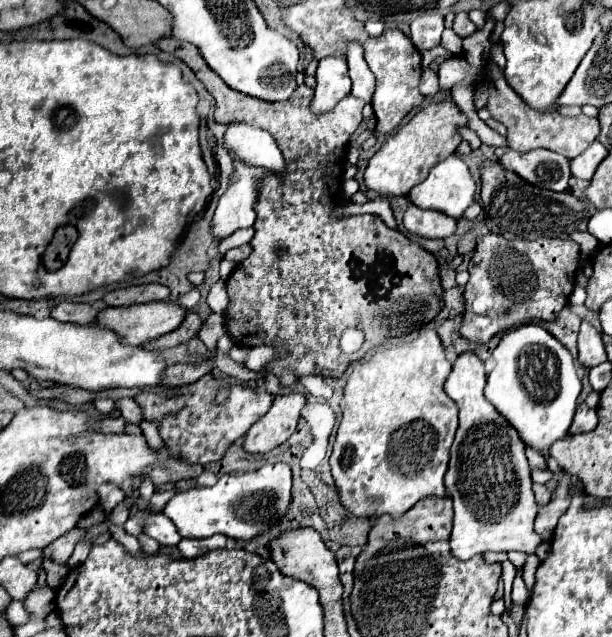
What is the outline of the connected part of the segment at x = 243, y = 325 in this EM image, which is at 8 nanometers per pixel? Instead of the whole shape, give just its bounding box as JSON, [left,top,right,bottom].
[155,36,443,378]

